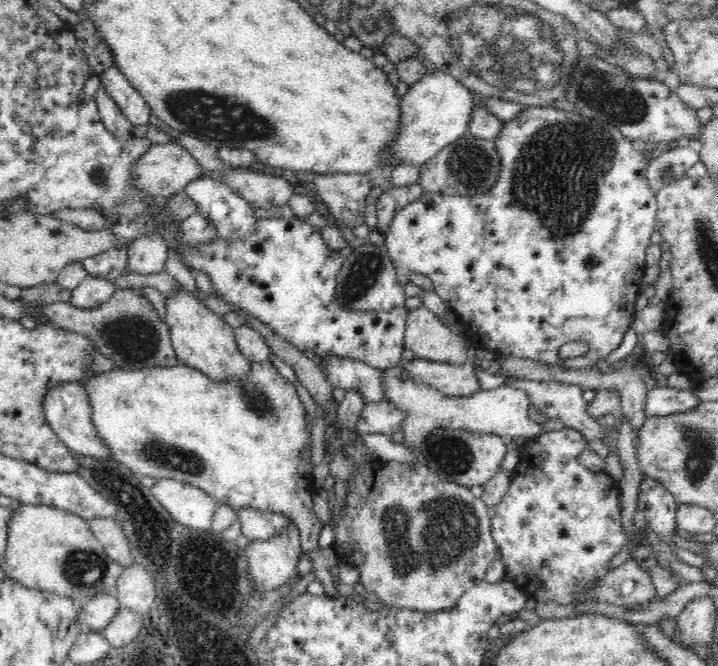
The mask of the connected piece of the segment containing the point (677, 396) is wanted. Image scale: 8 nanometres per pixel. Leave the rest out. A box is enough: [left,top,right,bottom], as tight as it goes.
[644,384,701,417]

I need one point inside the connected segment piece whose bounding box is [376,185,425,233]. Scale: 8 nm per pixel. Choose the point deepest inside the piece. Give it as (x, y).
(393, 199)

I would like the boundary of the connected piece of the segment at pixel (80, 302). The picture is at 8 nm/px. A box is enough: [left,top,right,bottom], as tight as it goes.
[69,275,118,309]

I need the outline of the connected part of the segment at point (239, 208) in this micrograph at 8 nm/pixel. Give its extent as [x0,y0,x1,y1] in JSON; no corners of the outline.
[184,175,257,241]

